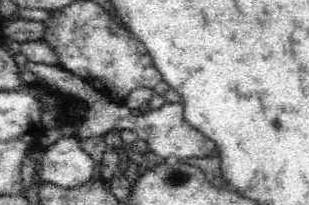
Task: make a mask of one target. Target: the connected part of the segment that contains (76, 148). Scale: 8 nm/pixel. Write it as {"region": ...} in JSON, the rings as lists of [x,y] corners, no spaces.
{"region":[[[59,138],[44,150],[39,177],[60,187],[81,186],[94,173],[95,163],[76,138]]]}

